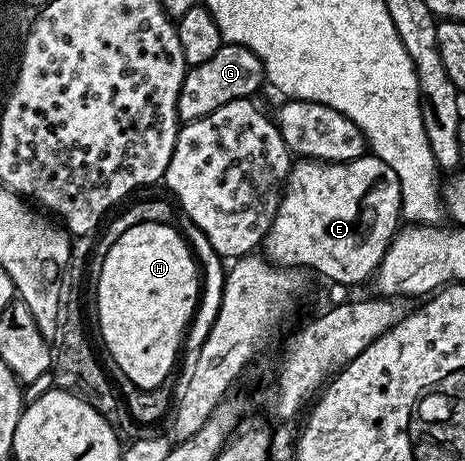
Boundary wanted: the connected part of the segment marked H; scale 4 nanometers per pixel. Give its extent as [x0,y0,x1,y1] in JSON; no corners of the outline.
[93,222,199,391]

